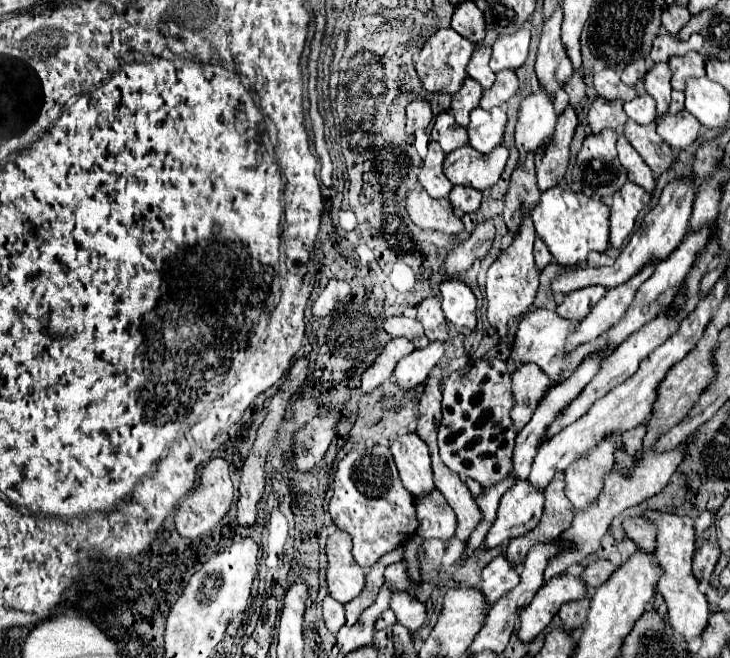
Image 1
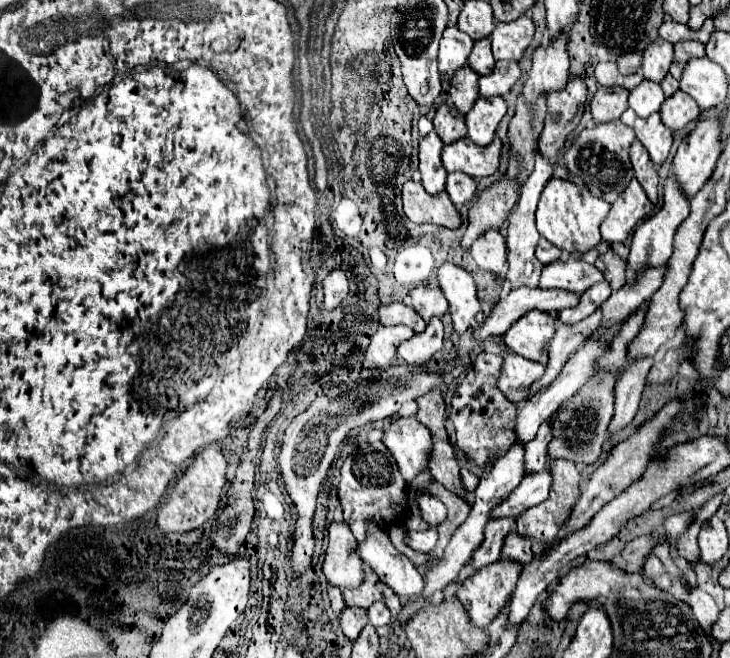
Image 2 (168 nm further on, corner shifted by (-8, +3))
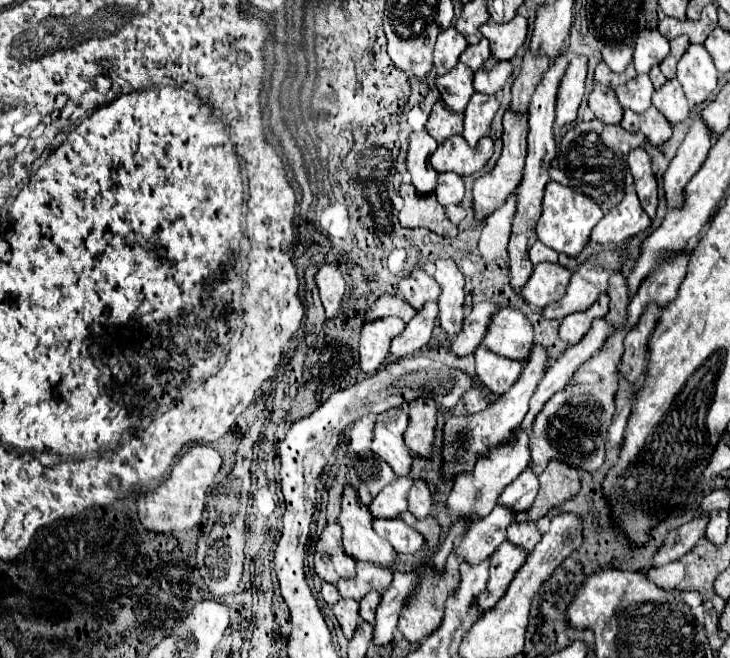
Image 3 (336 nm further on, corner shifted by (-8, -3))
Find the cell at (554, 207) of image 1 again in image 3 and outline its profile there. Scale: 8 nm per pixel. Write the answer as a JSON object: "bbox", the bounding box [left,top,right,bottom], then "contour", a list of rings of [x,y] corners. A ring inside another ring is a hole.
{"bbox":[537,182,603,258],"contour":[[[549,182],[543,196],[543,212],[537,222],[537,238],[545,246],[553,248],[555,252],[563,252],[575,258],[589,242],[589,234],[601,218],[603,218],[603,212],[591,198],[577,194],[573,188],[563,186],[559,182]]]}

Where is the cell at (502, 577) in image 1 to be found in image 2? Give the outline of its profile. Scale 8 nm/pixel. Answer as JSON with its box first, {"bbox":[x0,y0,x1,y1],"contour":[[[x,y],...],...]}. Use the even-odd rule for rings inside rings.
{"bbox":[501,532,533,566],"contour":[[[509,532],[509,538],[505,538],[501,558],[525,566],[533,560],[533,542],[529,542],[529,538],[521,538],[517,532]]]}

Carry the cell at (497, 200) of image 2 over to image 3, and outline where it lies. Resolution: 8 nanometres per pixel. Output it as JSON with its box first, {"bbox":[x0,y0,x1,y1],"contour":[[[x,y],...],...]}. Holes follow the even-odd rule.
{"bbox":[473,106,529,218],"contour":[[[511,106],[505,110],[503,116],[503,154],[497,162],[497,166],[489,172],[477,178],[477,182],[473,184],[473,198],[475,198],[475,212],[479,218],[495,212],[505,198],[519,186],[521,178],[523,178],[523,168],[525,168],[525,156],[527,156],[527,132],[529,132],[529,124],[527,124],[529,114],[527,112],[515,112],[511,110]]]}

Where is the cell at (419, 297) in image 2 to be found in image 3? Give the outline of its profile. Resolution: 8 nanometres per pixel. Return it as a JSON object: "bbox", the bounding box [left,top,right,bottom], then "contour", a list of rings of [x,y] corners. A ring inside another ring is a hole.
{"bbox":[399,268,441,310],"contour":[[[415,268],[411,270],[409,276],[399,280],[401,286],[399,290],[403,290],[403,298],[417,310],[421,308],[421,304],[429,302],[429,300],[437,300],[437,292],[441,292],[437,288],[437,282],[433,280],[433,276],[429,276],[423,268]]]}

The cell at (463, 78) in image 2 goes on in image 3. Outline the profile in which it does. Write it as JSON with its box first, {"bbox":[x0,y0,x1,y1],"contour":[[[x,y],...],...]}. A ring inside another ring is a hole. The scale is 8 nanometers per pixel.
{"bbox":[435,62,475,112],"contour":[[[459,62],[447,74],[437,76],[435,86],[441,92],[441,100],[451,110],[463,112],[467,102],[469,102],[469,96],[475,92],[475,88],[473,88],[473,70]]]}

